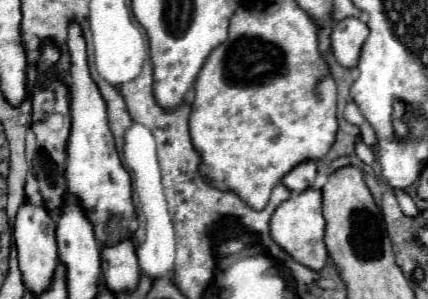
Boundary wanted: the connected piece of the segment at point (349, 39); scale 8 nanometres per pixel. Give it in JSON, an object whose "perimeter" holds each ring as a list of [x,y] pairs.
{"perimeter":[[[349,17],[335,25],[331,31],[331,51],[341,67],[355,67],[361,55],[361,47],[369,35],[369,27],[361,19]]]}

